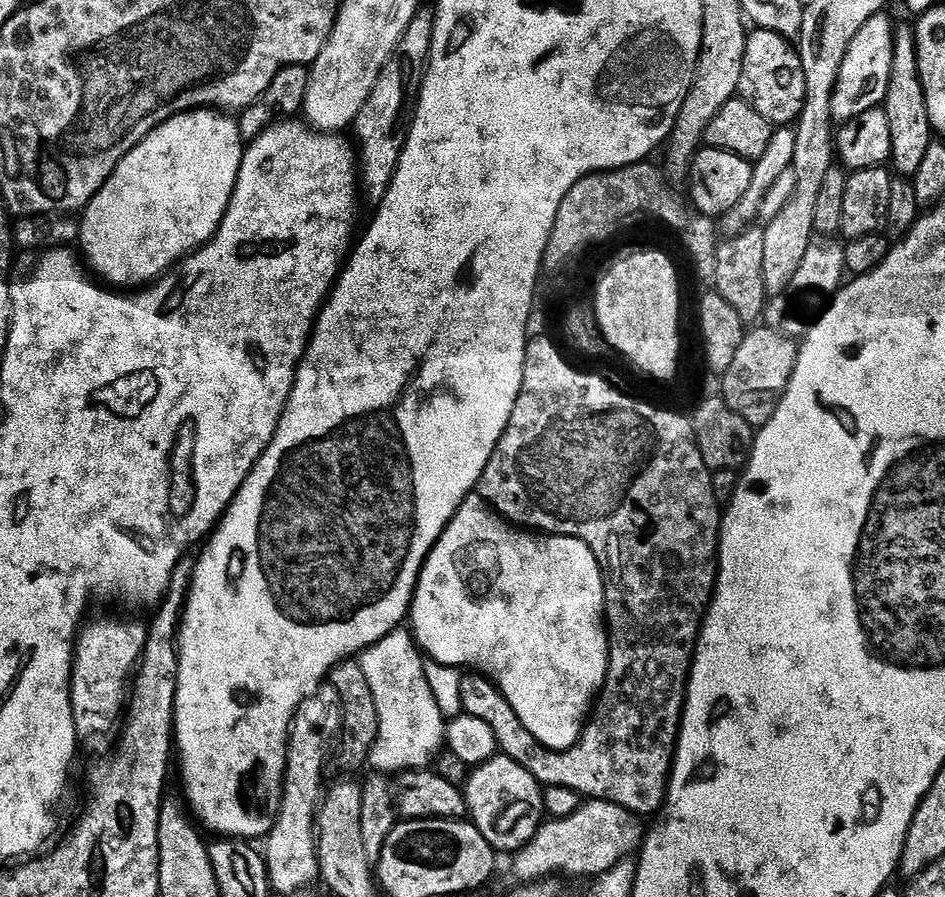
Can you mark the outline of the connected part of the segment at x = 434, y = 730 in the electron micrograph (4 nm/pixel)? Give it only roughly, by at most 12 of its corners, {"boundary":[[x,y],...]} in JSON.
{"boundary":[[411,631],[360,653],[378,706],[368,764],[424,770],[446,719]]}

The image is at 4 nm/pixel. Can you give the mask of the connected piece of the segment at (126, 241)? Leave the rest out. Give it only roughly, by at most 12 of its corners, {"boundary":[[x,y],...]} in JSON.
{"boundary":[[170,116],[79,221],[105,285],[151,285],[215,236],[246,147]]}

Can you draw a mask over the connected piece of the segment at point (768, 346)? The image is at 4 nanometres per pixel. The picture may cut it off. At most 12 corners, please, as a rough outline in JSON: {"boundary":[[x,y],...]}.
{"boundary":[[745,331],[722,399],[747,424],[776,412],[797,341]]}

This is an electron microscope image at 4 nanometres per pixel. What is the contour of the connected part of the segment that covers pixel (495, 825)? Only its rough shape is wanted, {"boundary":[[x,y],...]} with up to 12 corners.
{"boundary":[[514,758],[469,771],[470,823],[500,854],[546,816],[542,786]]}

